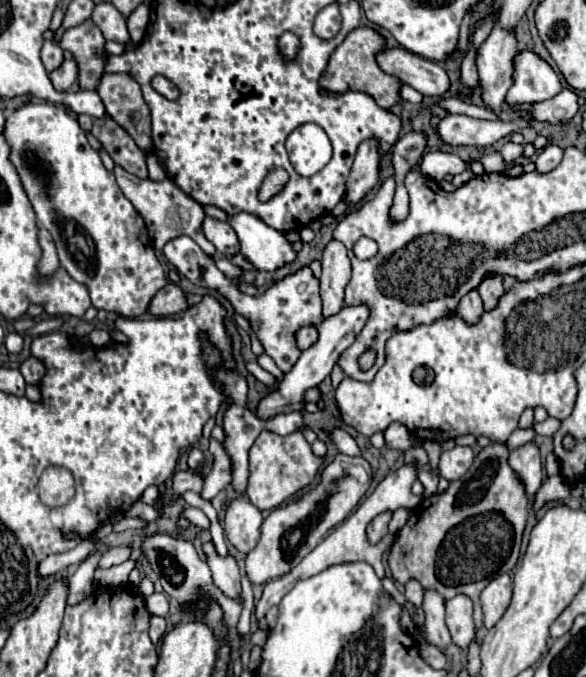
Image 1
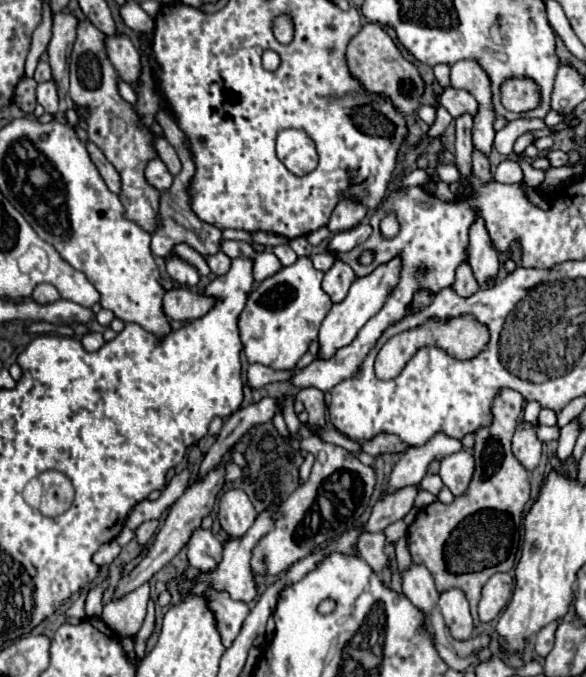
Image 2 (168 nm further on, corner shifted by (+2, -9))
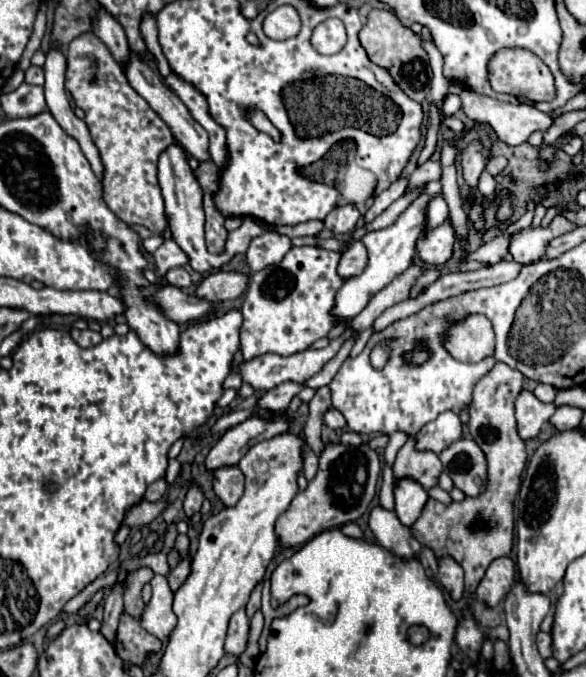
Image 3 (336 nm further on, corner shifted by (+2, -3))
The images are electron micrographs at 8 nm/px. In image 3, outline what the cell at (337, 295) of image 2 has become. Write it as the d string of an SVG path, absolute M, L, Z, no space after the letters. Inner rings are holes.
M358 240L346 252L342 252L342 258L338 264L338 274L342 278L358 276L364 272L366 264L368 264L368 252L366 252L366 246Z

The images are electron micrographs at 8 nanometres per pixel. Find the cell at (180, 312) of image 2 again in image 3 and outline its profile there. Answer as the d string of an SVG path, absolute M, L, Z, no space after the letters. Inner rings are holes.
M212 272L196 288L196 296L208 298L210 302L224 302L242 296L248 286L248 276L240 272Z

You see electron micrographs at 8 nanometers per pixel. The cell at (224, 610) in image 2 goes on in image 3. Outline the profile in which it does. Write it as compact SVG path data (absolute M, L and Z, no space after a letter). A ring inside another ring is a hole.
M240 608L234 618L230 618L230 628L228 628L228 636L226 636L226 654L234 654L240 656L246 648L246 640L248 640L248 616L246 612Z

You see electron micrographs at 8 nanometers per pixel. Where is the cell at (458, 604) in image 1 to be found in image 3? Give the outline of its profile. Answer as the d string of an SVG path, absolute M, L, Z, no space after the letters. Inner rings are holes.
M442 556L438 558L438 580L442 584L442 588L454 598L462 598L462 592L464 592L464 570L462 566L450 558L450 556Z

